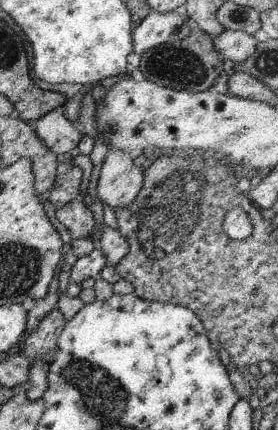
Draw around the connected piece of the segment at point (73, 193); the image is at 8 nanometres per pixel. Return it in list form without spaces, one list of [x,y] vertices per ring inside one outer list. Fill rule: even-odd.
[[[58,162],[57,174],[50,190],[49,201],[62,209],[66,204],[73,202],[80,193],[84,173],[74,163]]]

